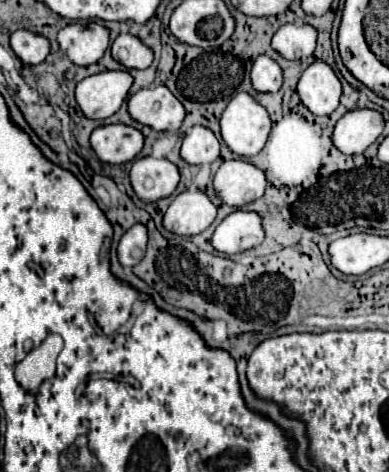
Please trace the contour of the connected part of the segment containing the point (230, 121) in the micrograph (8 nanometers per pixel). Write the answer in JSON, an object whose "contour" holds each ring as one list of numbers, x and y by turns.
{"contour":[[238,93,220,115,220,135,226,147,248,159,262,151,270,133,270,117,248,93]]}

